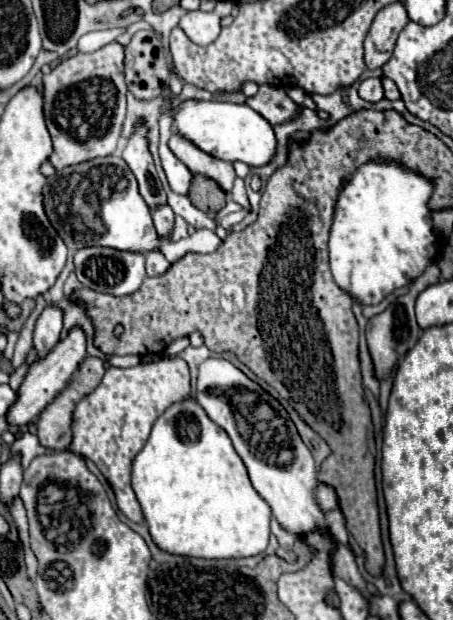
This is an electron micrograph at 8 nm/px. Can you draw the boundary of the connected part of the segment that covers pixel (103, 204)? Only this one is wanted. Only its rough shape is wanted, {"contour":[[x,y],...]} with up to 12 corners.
{"contour":[[118,156],[50,176],[44,212],[68,250],[110,246],[168,262],[220,246],[212,230],[158,242]]}

